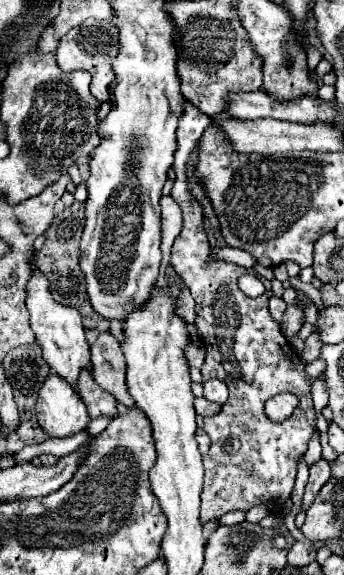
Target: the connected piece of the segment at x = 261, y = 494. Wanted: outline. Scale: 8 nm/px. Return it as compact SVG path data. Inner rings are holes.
M190 102L184 106L184 116L180 118L176 134L176 180L172 188L172 198L180 204L184 218L184 228L172 246L172 266L196 300L196 326L206 346L202 376L220 378L230 390L230 398L222 406L222 412L204 418L204 430L210 436L212 446L204 456L206 478L202 488L202 524L212 518L220 518L226 512L248 512L258 504L264 504L272 514L280 514L294 488L298 458L306 452L316 426L310 394L312 380L306 374L306 362L292 352L280 324L276 324L268 312L268 298L272 296L270 282L256 270L246 270L212 254L212 246L204 230L204 210L188 190L188 160L210 122L210 116L204 116ZM242 274L258 276L266 286L266 292L258 298L248 298L238 288L238 278ZM284 392L294 394L300 402L290 418L284 422L272 422L264 414L264 404L268 398Z

